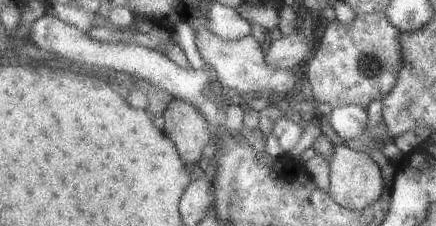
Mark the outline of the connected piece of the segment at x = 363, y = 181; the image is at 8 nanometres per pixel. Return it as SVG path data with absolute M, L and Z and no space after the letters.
M333 145L333 154L328 161L328 195L339 206L355 210L373 204L385 188L381 172L375 161L367 154L351 150L347 145Z

